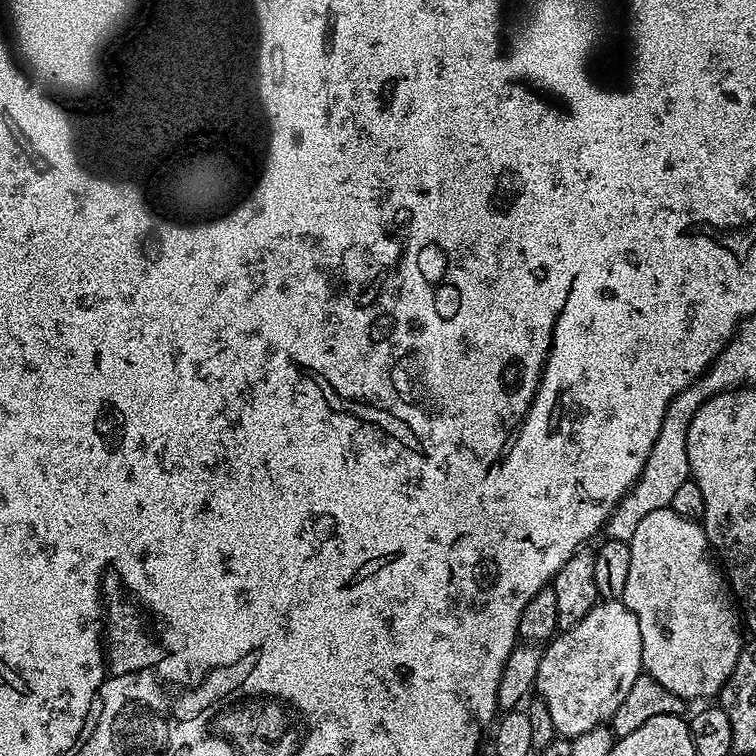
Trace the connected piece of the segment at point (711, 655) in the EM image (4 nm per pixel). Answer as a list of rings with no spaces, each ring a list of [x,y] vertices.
[[[671,506],[662,510],[654,510],[654,514],[646,514],[646,518],[642,518],[642,522],[638,522],[638,530],[634,530],[634,538],[630,541],[630,574],[626,578],[626,590],[622,599],[625,606],[634,614],[634,618],[638,618],[638,630],[642,630],[642,662],[644,663],[643,671],[647,676],[654,678],[656,682],[662,682],[662,686],[666,686],[666,690],[678,694],[685,702],[704,700],[707,696],[719,697],[720,689],[730,678],[740,657],[742,616],[738,611],[737,601],[734,599],[734,593],[725,573],[721,571],[717,561],[710,555],[710,545],[703,527],[695,520],[682,518],[682,514],[674,514]]]

